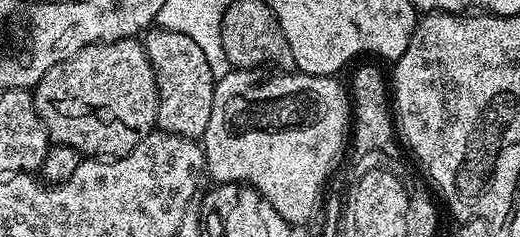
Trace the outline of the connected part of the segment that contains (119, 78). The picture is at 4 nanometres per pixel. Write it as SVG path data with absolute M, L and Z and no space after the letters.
M124 39L121 41L100 41L98 45L86 45L81 51L77 51L69 59L49 67L45 75L40 79L39 84L34 86L33 96L35 99L35 109L39 112L39 118L47 128L48 138L54 144L68 145L79 152L80 155L86 155L91 159L114 159L124 157L125 154L133 152L137 146L156 128L155 116L157 115L157 103L159 102L159 92L157 83L153 75L153 67L147 58L147 52L143 49L143 42L139 39Z

